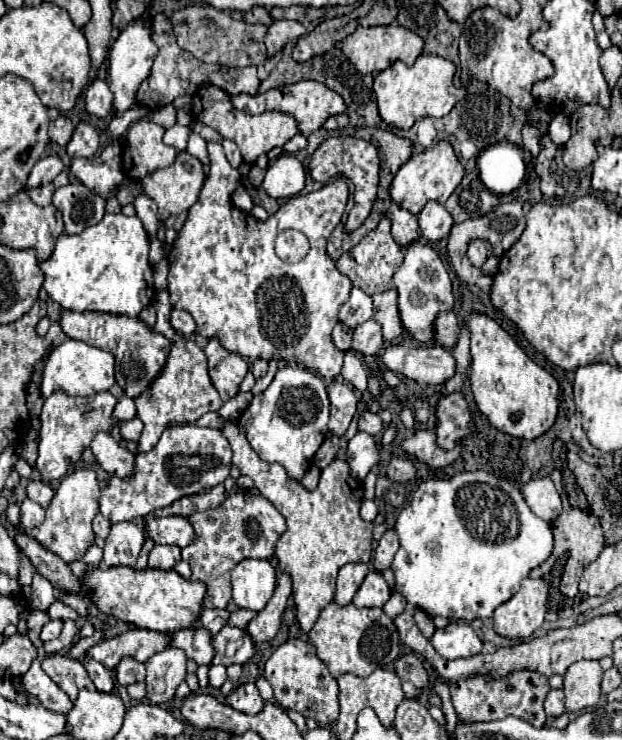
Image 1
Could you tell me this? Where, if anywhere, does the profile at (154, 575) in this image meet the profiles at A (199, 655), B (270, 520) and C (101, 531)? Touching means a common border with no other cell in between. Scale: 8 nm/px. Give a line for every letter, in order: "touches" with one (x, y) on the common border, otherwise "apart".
A: touches (182, 629)
B: touches (206, 589)
C: apart

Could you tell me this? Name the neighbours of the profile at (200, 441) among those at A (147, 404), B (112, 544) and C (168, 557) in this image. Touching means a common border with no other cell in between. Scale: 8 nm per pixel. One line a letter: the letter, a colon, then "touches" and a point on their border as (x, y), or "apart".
A: touches (155, 444)
B: touches (125, 521)
C: apart

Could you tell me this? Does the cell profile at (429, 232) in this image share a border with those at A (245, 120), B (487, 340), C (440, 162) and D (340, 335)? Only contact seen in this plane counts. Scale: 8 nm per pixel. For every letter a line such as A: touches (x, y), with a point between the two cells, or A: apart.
A: apart
B: apart
C: touches (427, 202)
D: apart

